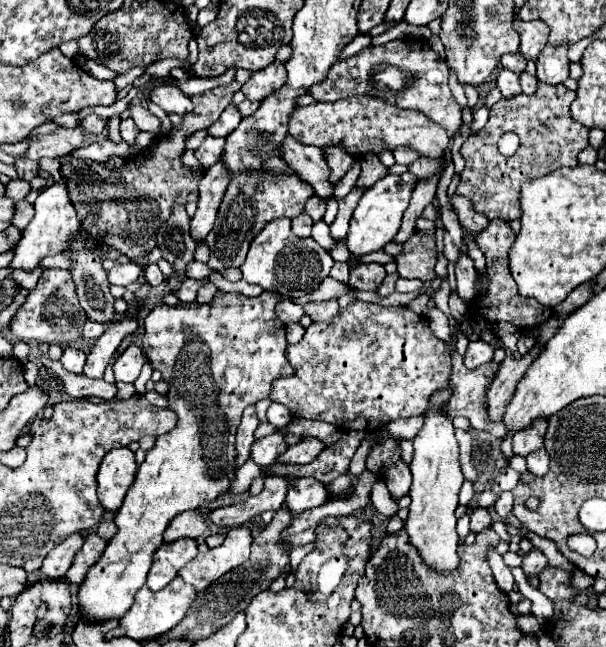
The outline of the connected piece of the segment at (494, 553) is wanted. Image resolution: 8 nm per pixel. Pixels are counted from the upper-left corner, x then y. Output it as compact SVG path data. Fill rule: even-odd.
M494 546L488 548L488 554L486 556L488 556L488 562L490 562L490 568L494 572L494 580L496 580L498 588L504 590L504 592L510 592L514 588L514 576L510 574L510 570L504 564L502 556L498 554L498 550Z

